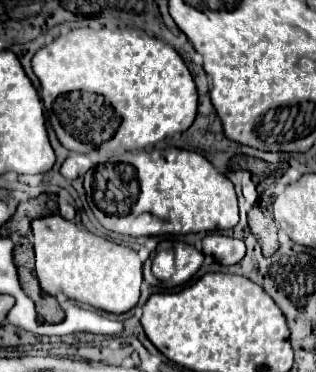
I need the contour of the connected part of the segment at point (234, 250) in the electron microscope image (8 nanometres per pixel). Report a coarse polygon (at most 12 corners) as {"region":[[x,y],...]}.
{"region":[[208,234],[202,252],[218,264],[238,264],[246,246],[238,238]]}

